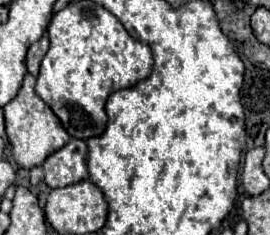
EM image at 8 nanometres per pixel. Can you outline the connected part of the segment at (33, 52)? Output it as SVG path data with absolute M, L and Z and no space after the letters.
M47 33L29 47L27 57L25 57L25 65L27 65L27 71L29 71L33 77L37 77L37 73L39 73L39 63L41 63L41 59L43 59L43 55L47 53L47 49L49 49L49 37L47 37Z

